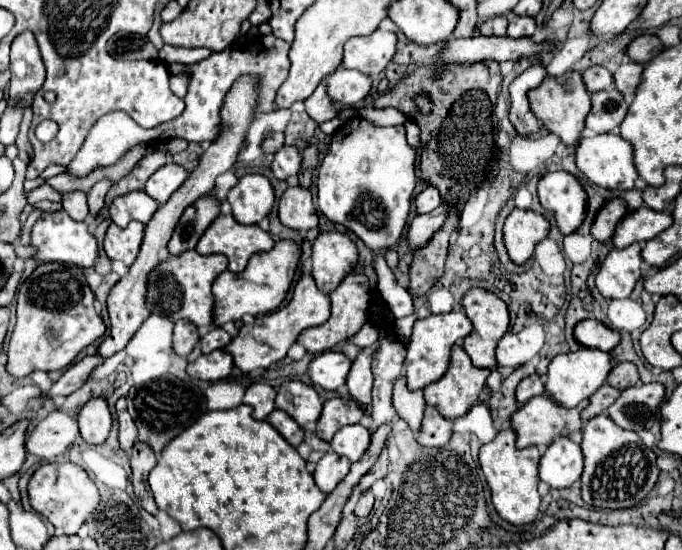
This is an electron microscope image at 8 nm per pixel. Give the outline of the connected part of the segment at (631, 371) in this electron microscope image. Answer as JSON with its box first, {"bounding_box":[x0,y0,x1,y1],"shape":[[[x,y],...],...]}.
{"bounding_box":[608,362,640,388],"shape":[[[622,362],[618,366],[612,368],[612,372],[608,374],[608,384],[614,386],[614,388],[630,388],[630,386],[636,386],[640,382],[638,378],[638,370],[632,362]]]}

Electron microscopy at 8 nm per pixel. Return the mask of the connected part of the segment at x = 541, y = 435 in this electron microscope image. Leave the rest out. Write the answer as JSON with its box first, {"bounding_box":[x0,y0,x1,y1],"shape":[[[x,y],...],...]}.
{"bounding_box":[510,396,588,450],"shape":[[[534,396],[510,416],[510,428],[516,432],[516,446],[520,450],[526,446],[548,446],[552,438],[580,430],[580,410],[586,406],[588,400],[568,410],[546,396]]]}

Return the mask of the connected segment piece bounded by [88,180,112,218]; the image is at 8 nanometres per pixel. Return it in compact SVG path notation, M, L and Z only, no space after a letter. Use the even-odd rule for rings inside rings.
M100 180L100 182L94 184L94 188L90 190L90 194L88 194L88 206L90 206L90 216L92 216L92 218L96 218L96 216L102 212L102 208L104 208L104 198L106 198L106 192L108 192L110 186L112 186L110 180Z

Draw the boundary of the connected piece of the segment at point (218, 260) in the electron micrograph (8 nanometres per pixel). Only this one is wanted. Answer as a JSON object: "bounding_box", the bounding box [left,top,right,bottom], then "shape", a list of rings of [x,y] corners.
{"bounding_box":[148,250,228,326],"shape":[[[188,250],[186,254],[180,256],[168,256],[150,274],[148,308],[170,320],[184,318],[196,326],[212,324],[212,308],[214,308],[212,282],[216,280],[218,274],[226,270],[226,266],[228,266],[228,258],[224,254],[202,256],[196,250]]]}

